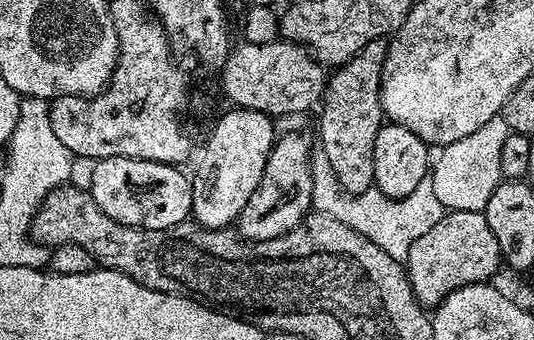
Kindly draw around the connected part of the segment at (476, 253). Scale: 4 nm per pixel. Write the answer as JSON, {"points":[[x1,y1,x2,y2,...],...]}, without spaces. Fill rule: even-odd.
{"points":[[448,210,429,233,413,241,405,260,407,280,416,302,424,309,438,307,449,293,465,285,494,280,498,267,501,267,501,256,497,237,493,237,483,211]]}

